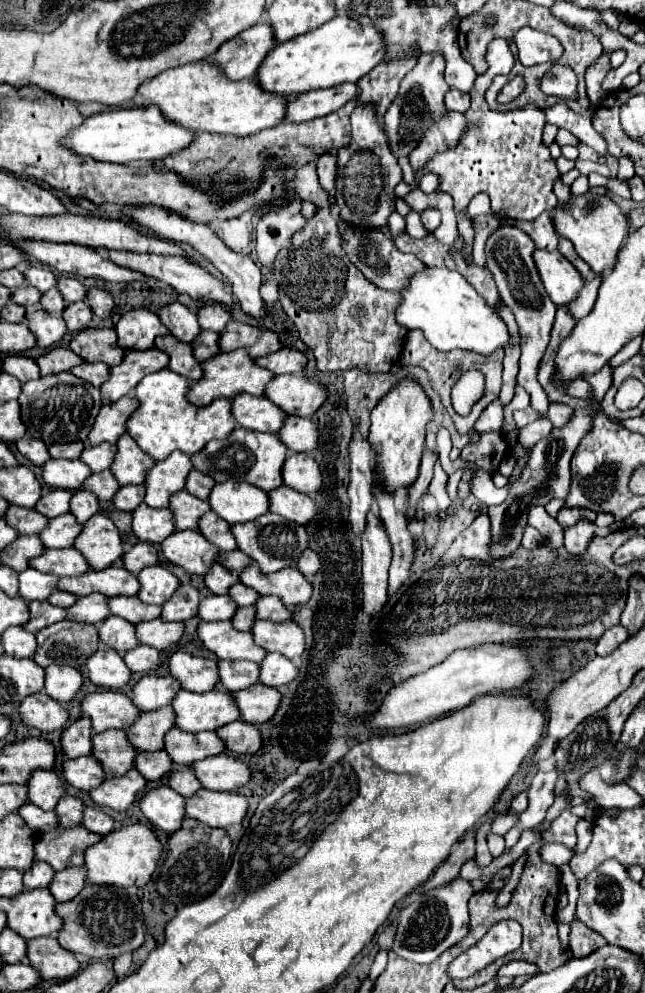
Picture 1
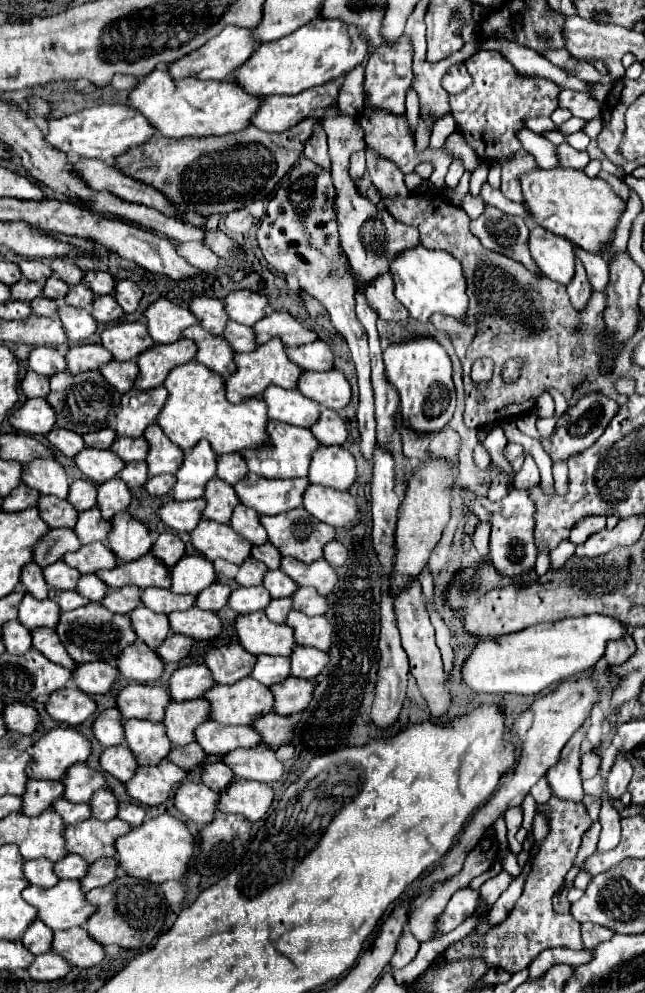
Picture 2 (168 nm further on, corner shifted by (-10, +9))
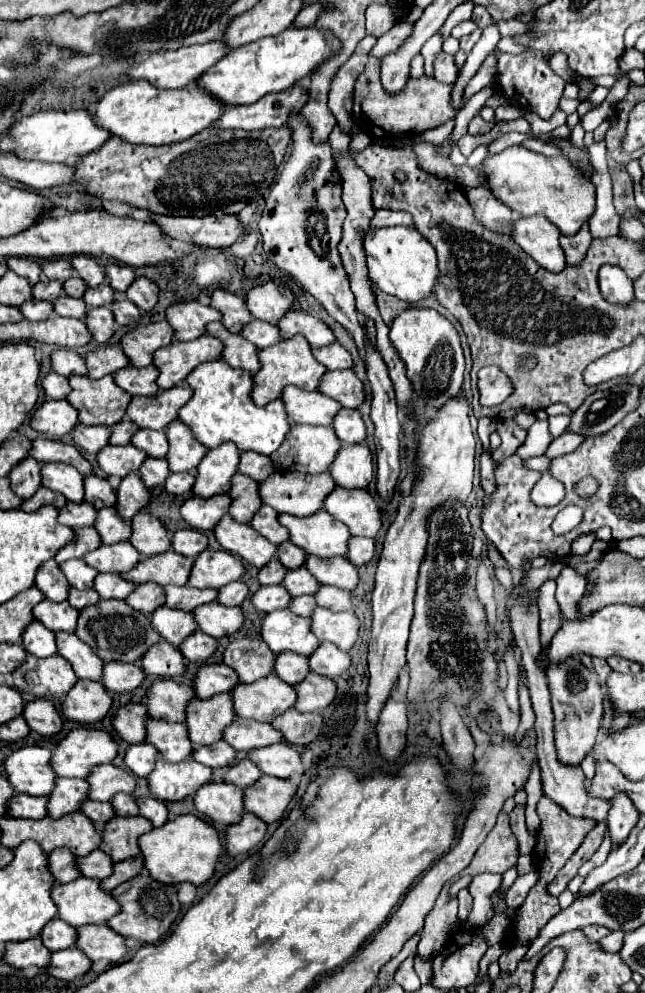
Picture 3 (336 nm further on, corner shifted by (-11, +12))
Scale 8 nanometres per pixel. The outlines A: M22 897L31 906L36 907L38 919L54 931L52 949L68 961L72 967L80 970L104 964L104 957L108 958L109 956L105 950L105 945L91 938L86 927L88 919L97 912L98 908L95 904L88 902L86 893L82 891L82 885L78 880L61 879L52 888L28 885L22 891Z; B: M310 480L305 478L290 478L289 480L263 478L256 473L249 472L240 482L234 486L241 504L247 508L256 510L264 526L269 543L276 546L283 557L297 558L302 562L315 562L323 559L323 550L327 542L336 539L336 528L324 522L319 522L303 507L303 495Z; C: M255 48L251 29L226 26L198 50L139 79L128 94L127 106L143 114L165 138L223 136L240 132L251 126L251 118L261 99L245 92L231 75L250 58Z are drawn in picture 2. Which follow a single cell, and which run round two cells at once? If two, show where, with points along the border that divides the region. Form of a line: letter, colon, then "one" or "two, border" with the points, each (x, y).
A: two, border (85, 926), (73, 926), (54, 931)
B: two, border (302, 505), (295, 506), (281, 513), (261, 516)
C: two, border (166, 67), (170, 75), (175, 78), (191, 76), (198, 79), (230, 79)

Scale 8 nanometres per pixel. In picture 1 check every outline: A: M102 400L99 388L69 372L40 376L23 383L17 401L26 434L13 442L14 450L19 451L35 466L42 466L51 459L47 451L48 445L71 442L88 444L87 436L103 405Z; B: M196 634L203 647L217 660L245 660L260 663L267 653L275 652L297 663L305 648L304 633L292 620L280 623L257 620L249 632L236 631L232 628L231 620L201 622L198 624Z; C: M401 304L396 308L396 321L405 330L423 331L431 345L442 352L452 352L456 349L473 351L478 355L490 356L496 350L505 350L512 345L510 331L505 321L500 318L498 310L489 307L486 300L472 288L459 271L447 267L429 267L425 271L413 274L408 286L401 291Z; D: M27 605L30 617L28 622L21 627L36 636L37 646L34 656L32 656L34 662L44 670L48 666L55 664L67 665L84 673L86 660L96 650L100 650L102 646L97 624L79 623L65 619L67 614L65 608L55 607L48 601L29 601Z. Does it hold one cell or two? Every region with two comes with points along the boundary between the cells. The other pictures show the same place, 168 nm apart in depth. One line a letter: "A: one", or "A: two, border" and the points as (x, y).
A: two, border (26, 434), (33, 438), (39, 438), (47, 445)
B: two, border (249, 631), (252, 638), (267, 652)
C: one
D: two, border (64, 619), (43, 626), (34, 633)

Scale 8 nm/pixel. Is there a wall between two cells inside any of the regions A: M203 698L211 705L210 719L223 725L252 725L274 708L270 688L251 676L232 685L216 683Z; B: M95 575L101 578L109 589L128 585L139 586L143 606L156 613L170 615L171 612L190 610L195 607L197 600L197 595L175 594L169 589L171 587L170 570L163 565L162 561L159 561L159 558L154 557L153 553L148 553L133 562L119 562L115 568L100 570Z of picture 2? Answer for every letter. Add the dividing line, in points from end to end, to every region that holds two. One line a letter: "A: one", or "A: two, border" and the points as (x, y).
A: one
B: two, border (141, 589), (151, 586), (168, 589)

